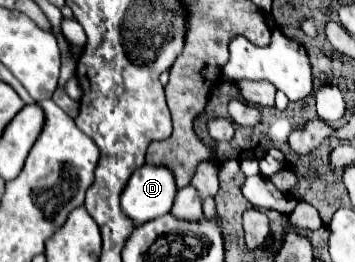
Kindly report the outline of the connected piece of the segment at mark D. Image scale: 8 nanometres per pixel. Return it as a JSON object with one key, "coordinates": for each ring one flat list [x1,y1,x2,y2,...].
{"coordinates":[[155,164,137,168,121,194,123,212,139,226,167,214,175,202,173,170]]}

